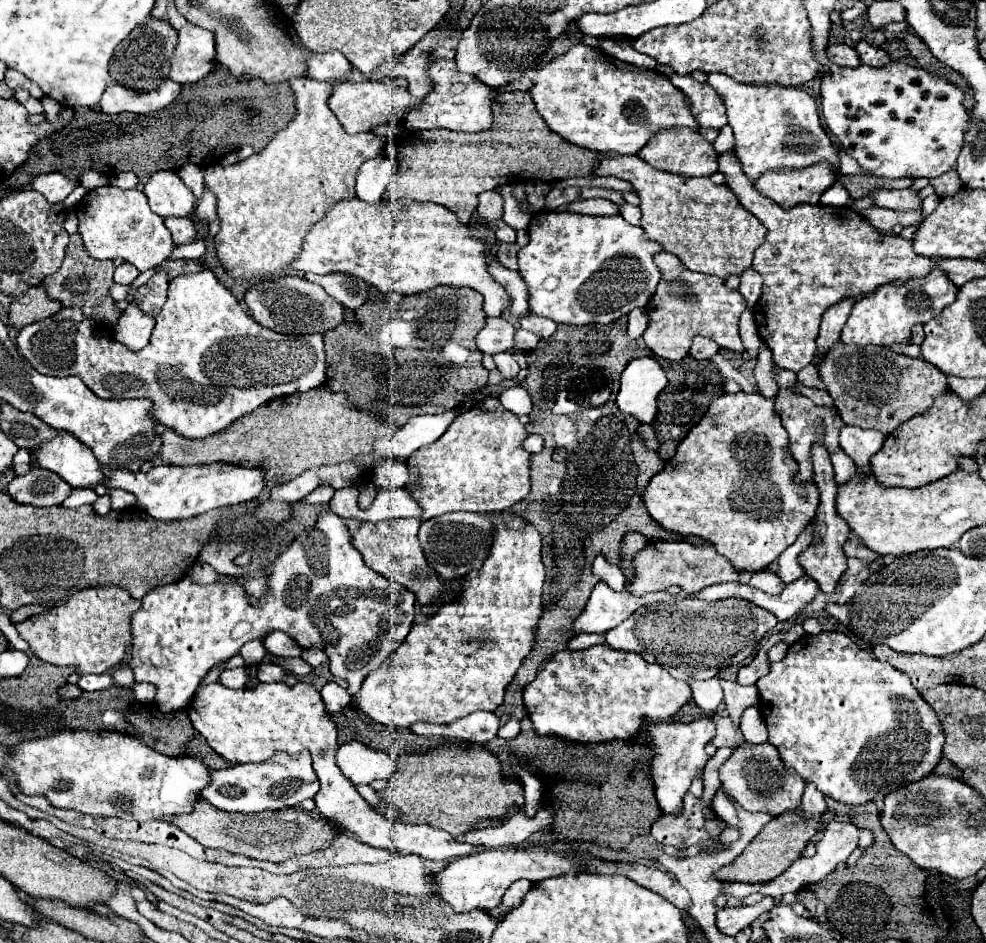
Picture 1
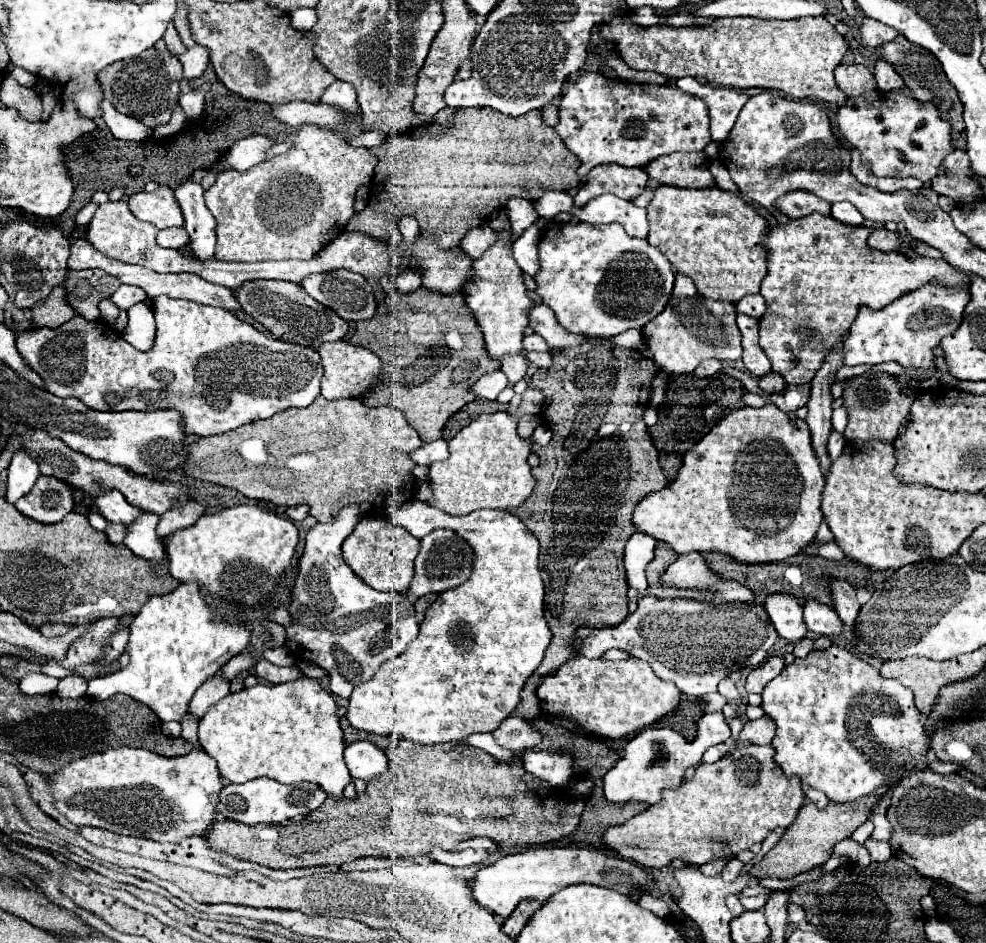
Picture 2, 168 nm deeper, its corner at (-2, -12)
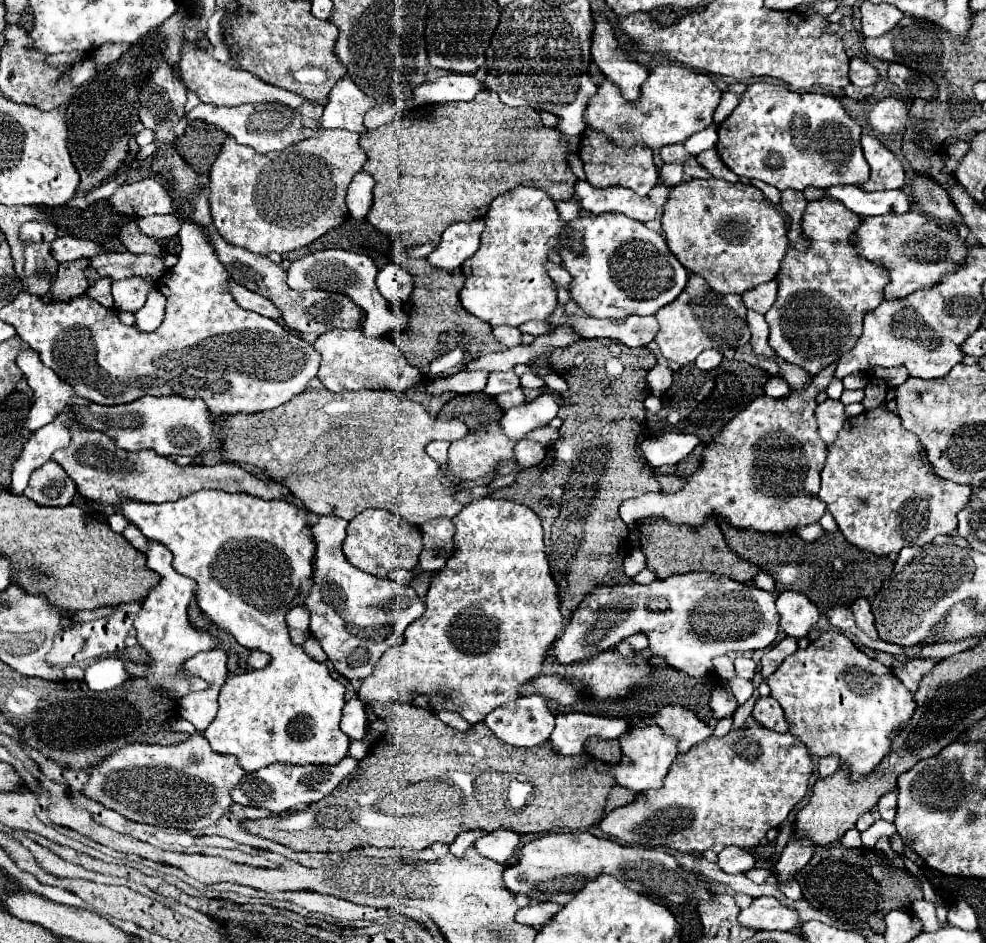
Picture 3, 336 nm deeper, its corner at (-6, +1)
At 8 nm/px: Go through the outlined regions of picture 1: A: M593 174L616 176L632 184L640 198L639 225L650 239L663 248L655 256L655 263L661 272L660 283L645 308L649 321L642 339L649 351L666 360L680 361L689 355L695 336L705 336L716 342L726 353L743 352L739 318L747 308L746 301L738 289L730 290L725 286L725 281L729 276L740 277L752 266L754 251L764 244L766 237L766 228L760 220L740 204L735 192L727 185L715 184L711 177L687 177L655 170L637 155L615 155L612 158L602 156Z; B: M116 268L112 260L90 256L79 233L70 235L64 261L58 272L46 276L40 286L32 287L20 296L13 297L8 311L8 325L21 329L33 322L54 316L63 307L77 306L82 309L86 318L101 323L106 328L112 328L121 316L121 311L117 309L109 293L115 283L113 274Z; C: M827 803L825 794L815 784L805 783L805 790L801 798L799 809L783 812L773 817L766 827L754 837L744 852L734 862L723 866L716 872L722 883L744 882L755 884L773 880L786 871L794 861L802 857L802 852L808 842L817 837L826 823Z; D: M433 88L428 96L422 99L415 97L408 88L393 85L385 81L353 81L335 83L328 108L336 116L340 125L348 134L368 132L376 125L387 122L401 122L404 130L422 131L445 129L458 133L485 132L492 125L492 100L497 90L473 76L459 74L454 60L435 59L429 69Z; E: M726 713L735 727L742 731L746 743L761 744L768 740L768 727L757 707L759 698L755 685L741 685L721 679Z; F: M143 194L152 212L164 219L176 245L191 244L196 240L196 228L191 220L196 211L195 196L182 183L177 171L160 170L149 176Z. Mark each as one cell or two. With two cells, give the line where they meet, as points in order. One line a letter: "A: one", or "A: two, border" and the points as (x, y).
A: two, border (663, 251), (671, 252), (685, 267), (692, 271), (715, 275), (724, 281)
B: two, border (43, 283), (45, 291), (53, 299), (57, 299), (63, 306)
C: two, border (799, 808), (808, 818), (820, 814), (823, 815)
D: two, border (422, 103), (412, 106), (405, 113), (403, 123)
E: two, border (756, 706), (751, 705), (744, 710), (740, 715), (738, 728)
F: two, border (190, 217), (172, 215), (163, 218)

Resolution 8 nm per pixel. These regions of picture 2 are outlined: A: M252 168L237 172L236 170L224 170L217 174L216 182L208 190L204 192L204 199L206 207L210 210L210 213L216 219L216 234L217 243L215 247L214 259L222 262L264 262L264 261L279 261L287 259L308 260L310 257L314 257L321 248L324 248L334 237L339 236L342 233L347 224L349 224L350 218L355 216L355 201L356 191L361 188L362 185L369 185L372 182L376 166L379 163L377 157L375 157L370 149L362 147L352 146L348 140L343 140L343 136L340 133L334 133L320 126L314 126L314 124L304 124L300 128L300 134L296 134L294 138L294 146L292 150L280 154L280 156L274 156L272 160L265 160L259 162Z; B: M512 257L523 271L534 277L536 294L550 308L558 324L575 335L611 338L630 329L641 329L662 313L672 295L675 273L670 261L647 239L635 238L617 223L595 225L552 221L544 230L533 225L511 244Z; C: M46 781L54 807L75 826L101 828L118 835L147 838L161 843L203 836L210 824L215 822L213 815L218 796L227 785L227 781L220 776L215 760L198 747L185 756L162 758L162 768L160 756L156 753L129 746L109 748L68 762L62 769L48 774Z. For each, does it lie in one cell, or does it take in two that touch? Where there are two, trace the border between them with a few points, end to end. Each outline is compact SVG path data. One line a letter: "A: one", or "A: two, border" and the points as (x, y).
A: one
B: two, border (541, 231), (537, 243), (539, 267), (534, 276)
C: one

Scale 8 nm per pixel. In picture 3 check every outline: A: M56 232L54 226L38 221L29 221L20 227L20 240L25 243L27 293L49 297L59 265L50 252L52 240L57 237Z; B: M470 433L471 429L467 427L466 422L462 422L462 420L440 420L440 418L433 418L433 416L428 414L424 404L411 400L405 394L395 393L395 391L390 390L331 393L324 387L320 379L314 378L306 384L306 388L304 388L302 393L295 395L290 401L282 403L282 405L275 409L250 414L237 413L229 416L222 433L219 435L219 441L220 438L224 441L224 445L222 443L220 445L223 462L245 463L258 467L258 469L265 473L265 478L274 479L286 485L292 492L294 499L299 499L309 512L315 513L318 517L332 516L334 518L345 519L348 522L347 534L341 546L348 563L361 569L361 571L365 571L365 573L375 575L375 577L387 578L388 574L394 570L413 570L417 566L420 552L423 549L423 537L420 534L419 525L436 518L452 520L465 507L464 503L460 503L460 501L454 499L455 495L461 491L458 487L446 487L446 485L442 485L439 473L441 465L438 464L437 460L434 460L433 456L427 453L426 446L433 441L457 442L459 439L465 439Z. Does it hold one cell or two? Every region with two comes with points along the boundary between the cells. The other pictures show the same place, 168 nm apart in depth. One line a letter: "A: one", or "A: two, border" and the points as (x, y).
A: one
B: two, border (348, 522), (365, 508), (376, 507), (391, 510), (418, 527)

